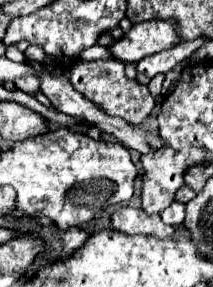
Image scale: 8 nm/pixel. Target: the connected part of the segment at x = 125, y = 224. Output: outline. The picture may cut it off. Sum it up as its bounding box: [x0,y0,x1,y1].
[111,208,175,238]

